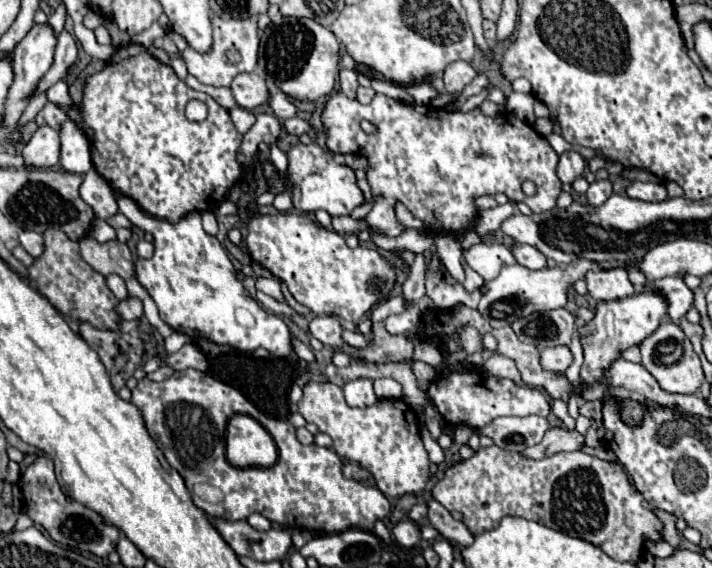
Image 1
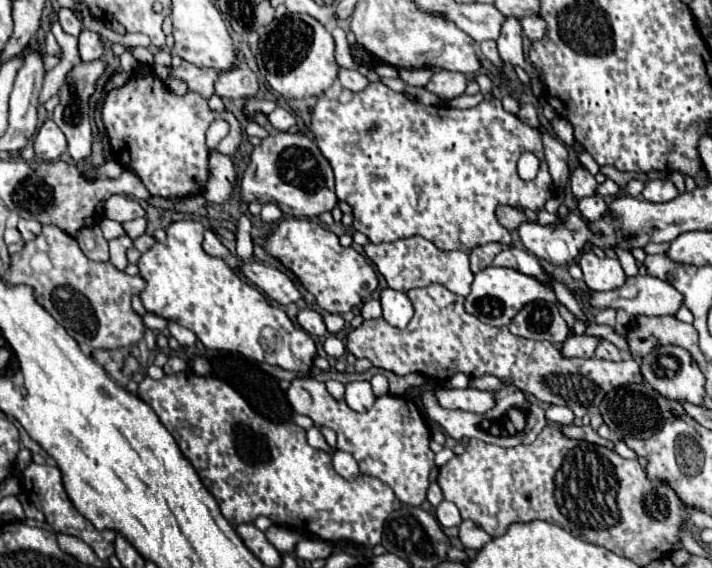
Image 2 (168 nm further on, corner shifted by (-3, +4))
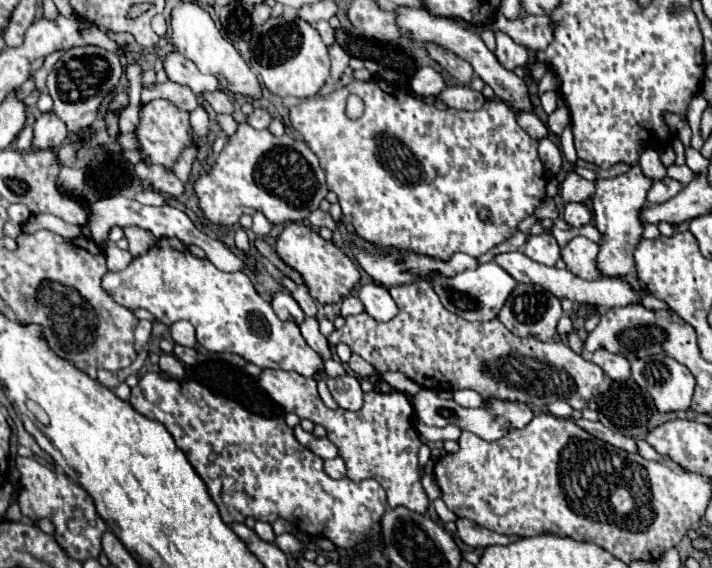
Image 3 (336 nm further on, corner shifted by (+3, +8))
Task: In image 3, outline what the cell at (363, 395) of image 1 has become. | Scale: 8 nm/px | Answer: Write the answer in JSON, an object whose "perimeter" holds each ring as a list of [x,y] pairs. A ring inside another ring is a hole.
{"perimeter":[[[343,374],[337,378],[327,378],[327,386],[337,400],[337,404],[345,410],[361,410],[363,406],[363,390],[355,376]]]}

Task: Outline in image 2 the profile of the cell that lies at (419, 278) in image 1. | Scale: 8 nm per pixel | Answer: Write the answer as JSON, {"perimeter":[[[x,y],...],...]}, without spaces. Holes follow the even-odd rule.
{"perimeter":[[[383,288],[379,296],[381,308],[383,308],[383,318],[395,326],[395,328],[405,328],[413,316],[413,306],[407,298],[405,292],[395,292],[391,288]]]}

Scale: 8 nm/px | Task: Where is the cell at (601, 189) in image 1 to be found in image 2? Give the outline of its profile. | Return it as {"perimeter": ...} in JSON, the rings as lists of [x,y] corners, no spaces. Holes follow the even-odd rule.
{"perimeter":[[[599,194],[579,200],[579,214],[581,214],[583,220],[587,220],[587,222],[599,220],[605,212],[607,212],[607,206],[605,206],[605,202],[603,202],[603,198],[601,198]]]}

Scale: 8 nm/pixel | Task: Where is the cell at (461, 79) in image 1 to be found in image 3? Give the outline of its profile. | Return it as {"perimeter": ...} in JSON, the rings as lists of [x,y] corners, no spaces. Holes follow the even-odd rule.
{"perimeter":[[[431,66],[419,68],[411,78],[411,90],[417,96],[439,96],[445,88],[447,88],[447,82],[443,80],[441,72],[437,72]]]}

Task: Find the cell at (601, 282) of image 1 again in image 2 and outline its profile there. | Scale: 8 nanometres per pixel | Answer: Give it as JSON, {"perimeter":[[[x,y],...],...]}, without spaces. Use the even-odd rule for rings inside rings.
{"perimeter":[[[583,250],[577,264],[583,270],[583,280],[589,290],[605,292],[605,290],[619,288],[625,282],[625,272],[619,260],[613,256],[599,258],[591,250]]]}

